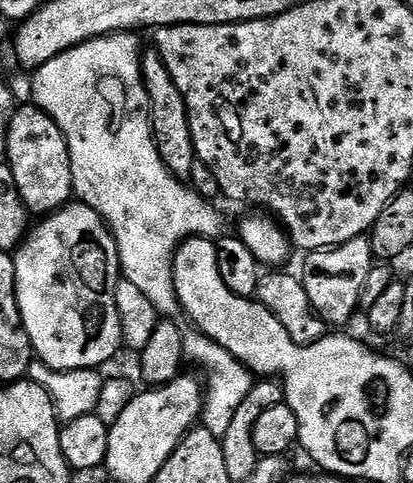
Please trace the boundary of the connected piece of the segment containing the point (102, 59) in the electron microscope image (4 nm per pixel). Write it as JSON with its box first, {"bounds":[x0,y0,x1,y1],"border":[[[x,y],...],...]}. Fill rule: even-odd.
{"bounds":[31,32,224,319],"border":[[[134,32],[129,33],[110,33],[108,37],[94,37],[92,41],[88,41],[86,45],[75,45],[69,51],[65,51],[61,55],[57,55],[57,59],[49,59],[49,63],[40,65],[38,69],[31,73],[31,101],[41,111],[45,111],[55,122],[57,127],[61,127],[61,131],[67,140],[69,147],[69,155],[71,156],[71,170],[73,171],[73,187],[75,188],[74,196],[78,198],[82,204],[88,205],[93,211],[100,213],[107,222],[107,228],[115,237],[117,243],[117,265],[123,268],[121,273],[122,280],[133,283],[148,297],[149,303],[153,303],[153,307],[159,313],[160,318],[175,319],[180,316],[179,300],[177,299],[177,291],[173,283],[173,263],[175,262],[175,252],[179,249],[182,241],[188,241],[191,237],[209,237],[218,239],[224,236],[223,217],[214,208],[212,202],[206,201],[201,195],[197,195],[190,184],[184,183],[180,178],[175,177],[165,167],[165,163],[161,161],[161,155],[157,151],[157,143],[153,137],[153,127],[151,126],[151,112],[149,111],[149,99],[147,92],[143,86],[141,79],[141,67],[139,66],[139,58],[141,56],[141,48],[139,49],[139,41]]]}

